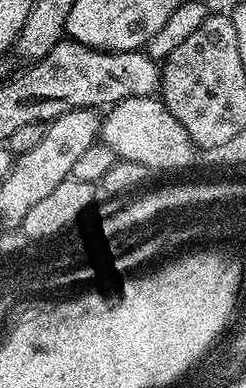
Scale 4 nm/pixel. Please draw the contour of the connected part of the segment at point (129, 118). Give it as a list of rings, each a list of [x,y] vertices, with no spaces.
[[[156,96],[126,98],[116,103],[103,115],[100,138],[110,148],[114,148],[117,159],[135,160],[149,172],[184,170],[192,162],[192,137]]]

